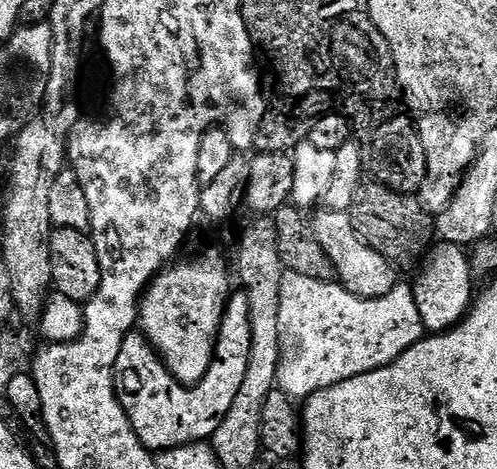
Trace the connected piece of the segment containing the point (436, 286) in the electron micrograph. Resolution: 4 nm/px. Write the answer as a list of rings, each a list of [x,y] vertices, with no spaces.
[[[436,241],[421,260],[421,270],[413,280],[413,296],[424,329],[444,333],[456,326],[468,313],[473,300],[471,270],[464,247],[455,243]]]

